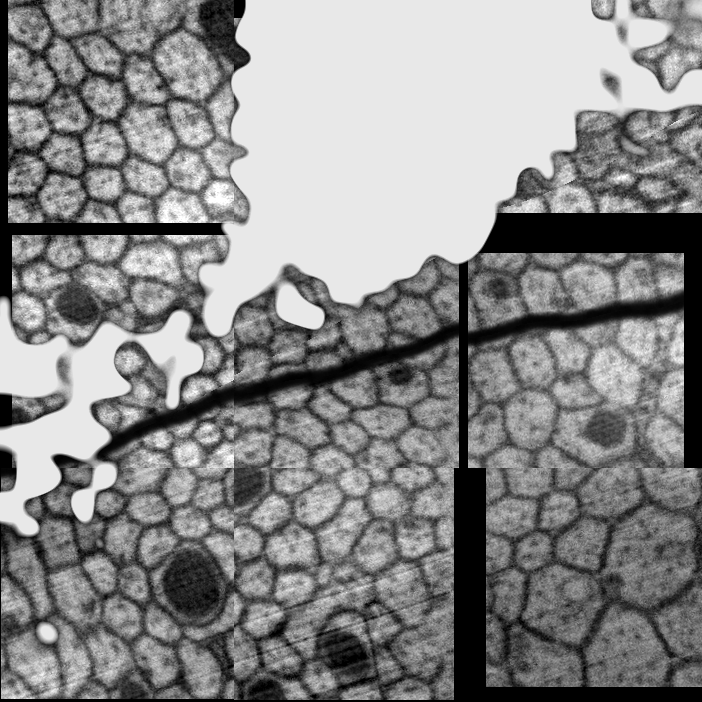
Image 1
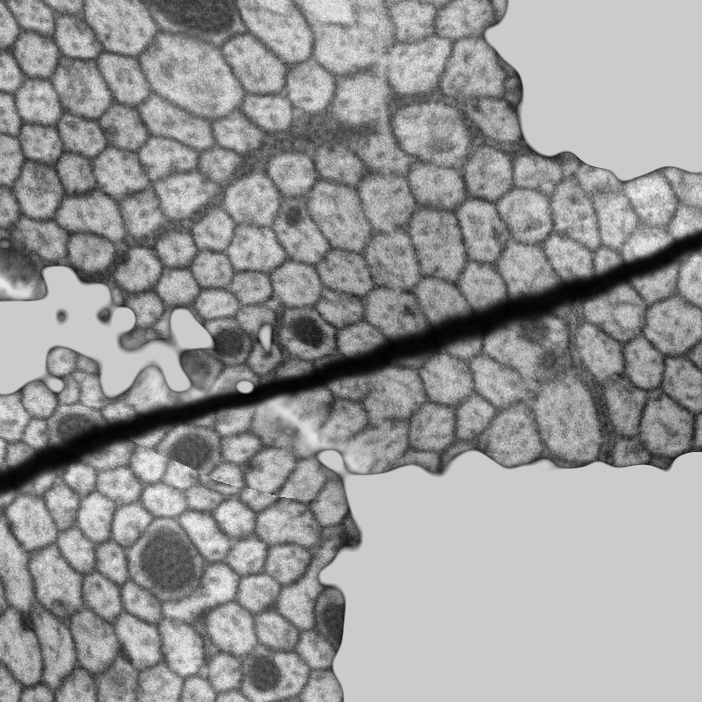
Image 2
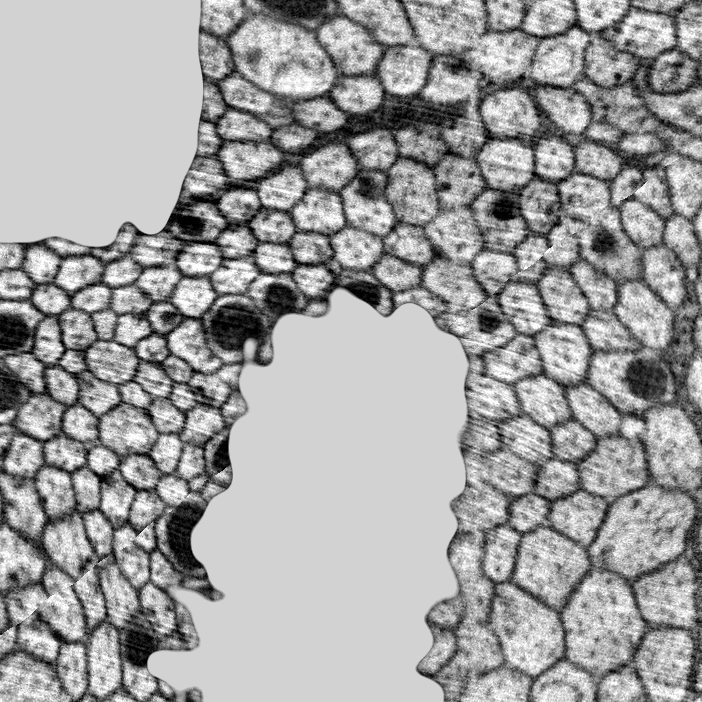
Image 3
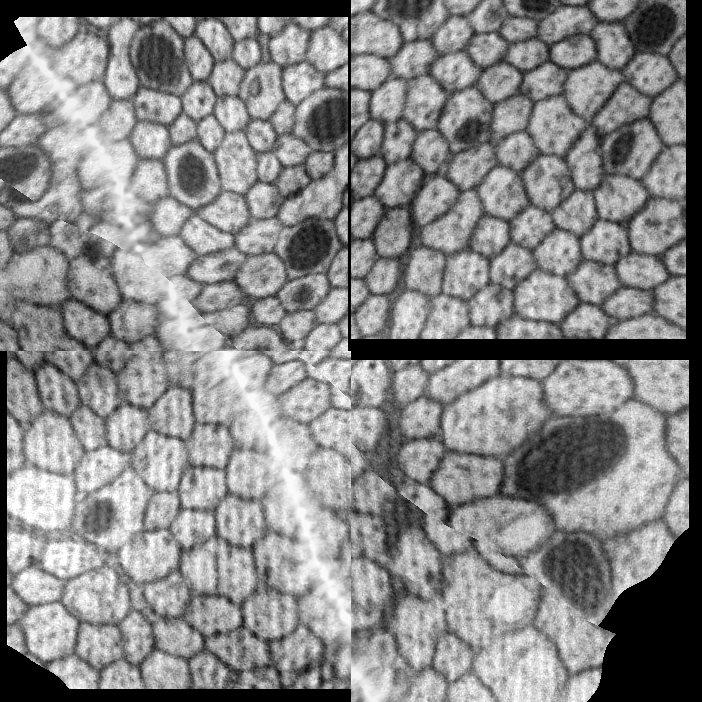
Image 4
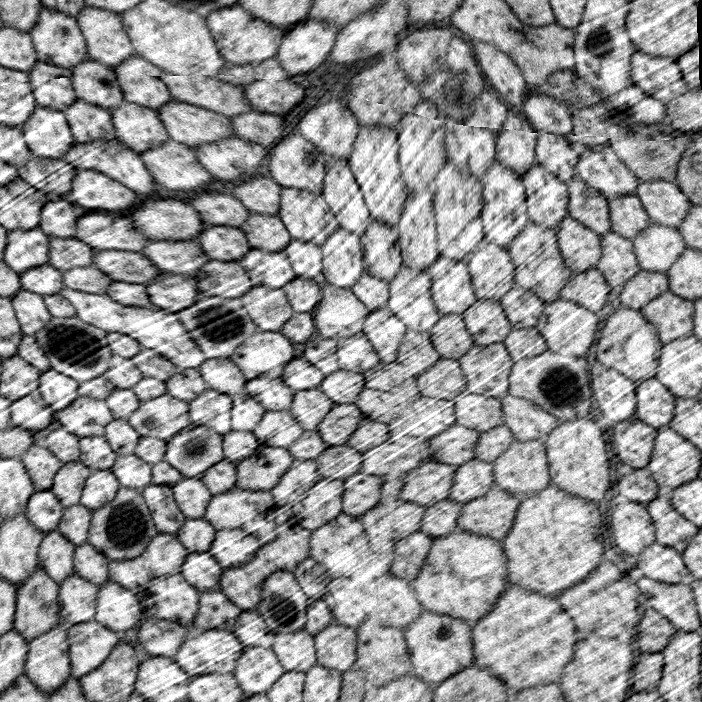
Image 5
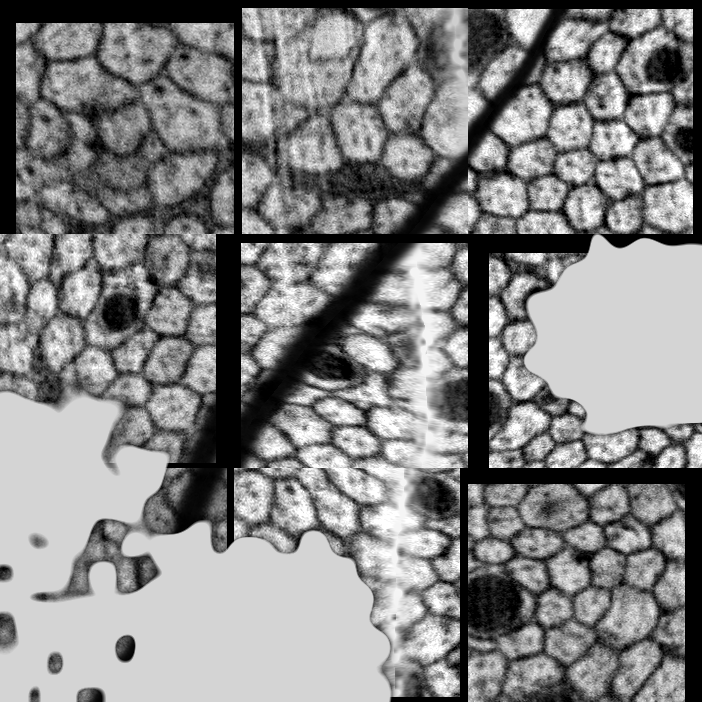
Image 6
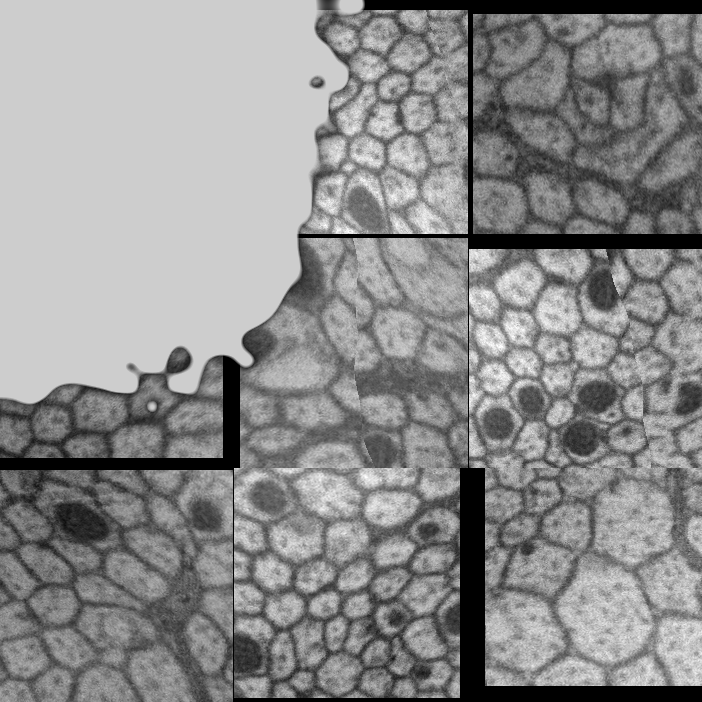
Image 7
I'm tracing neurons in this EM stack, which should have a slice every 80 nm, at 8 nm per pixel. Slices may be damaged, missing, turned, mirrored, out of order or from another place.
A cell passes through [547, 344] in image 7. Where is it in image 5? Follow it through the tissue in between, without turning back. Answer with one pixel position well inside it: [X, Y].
[305, 260]

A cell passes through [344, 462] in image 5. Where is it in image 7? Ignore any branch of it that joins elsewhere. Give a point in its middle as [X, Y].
[394, 86]

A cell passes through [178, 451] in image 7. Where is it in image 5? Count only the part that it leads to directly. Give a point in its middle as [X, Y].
[224, 162]

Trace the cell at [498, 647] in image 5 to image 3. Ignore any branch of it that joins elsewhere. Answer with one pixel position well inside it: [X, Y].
[602, 630]

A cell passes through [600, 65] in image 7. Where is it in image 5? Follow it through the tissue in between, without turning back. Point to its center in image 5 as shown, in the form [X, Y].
[567, 6]

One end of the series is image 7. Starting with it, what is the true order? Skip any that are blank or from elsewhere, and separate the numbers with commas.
7, 6, 3, 1, 2, 4, 5

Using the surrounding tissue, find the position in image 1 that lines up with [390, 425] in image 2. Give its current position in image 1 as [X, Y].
[491, 474]

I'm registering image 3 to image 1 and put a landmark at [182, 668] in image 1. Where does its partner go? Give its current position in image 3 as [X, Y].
[180, 622]

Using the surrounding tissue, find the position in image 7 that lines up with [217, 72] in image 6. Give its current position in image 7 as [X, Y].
[506, 48]

